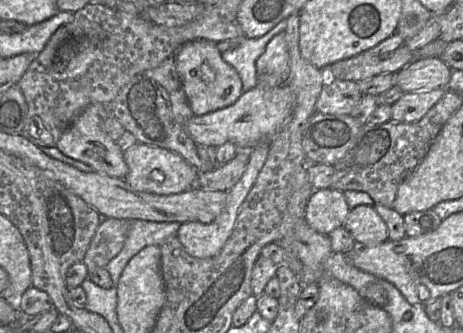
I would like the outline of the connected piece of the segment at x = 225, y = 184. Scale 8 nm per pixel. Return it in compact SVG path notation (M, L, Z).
M239 150L227 164L199 173L197 186L211 191L229 191L242 177L250 159L251 150Z

